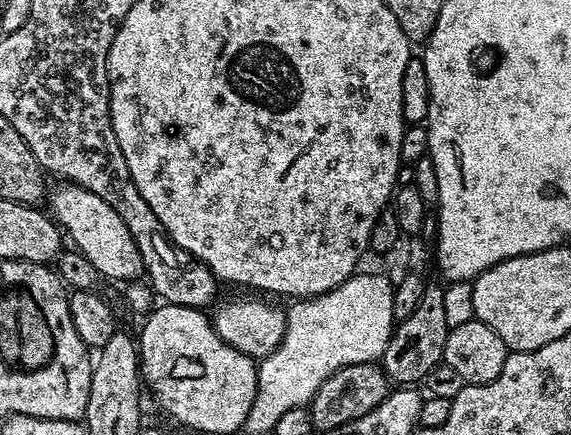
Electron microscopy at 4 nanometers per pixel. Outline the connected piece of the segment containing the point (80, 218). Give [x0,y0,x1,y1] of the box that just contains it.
[50,184,145,284]

